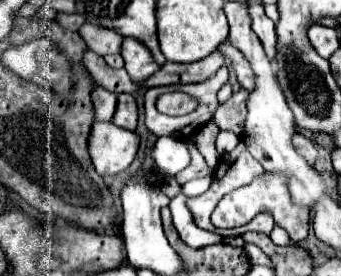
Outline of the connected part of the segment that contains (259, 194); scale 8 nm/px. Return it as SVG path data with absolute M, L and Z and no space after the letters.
M263 173L261 179L255 179L251 185L247 187L239 187L237 191L231 191L229 195L225 195L219 205L215 207L213 215L211 215L211 223L215 227L223 227L223 229L233 229L233 227L241 227L247 225L255 213L271 213L275 223L279 227L283 227L293 243L299 243L307 237L307 229L309 229L309 209L297 207L291 203L287 185L285 185L285 177L283 175L273 175L273 173Z

